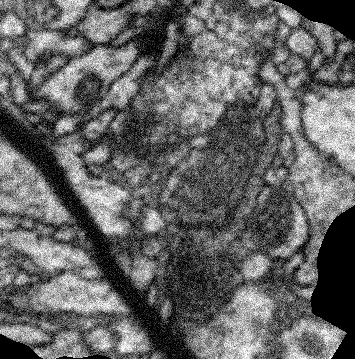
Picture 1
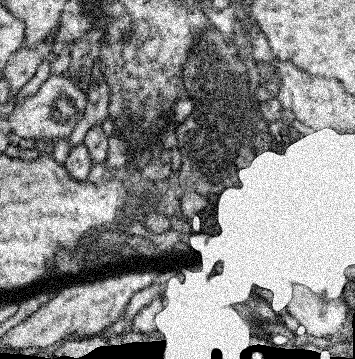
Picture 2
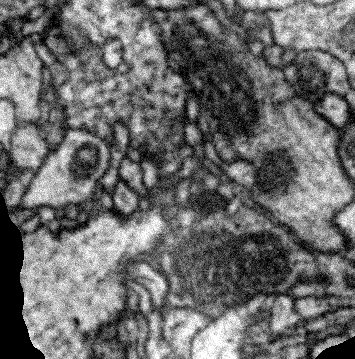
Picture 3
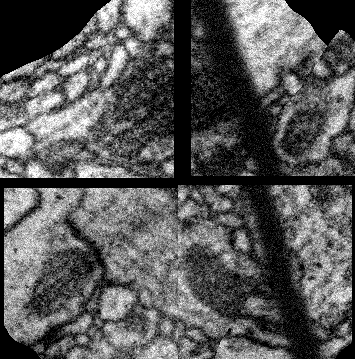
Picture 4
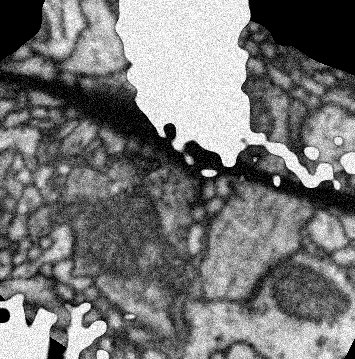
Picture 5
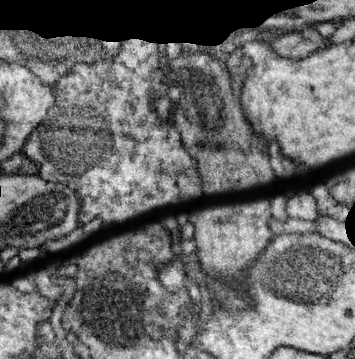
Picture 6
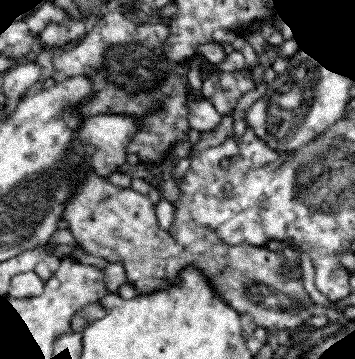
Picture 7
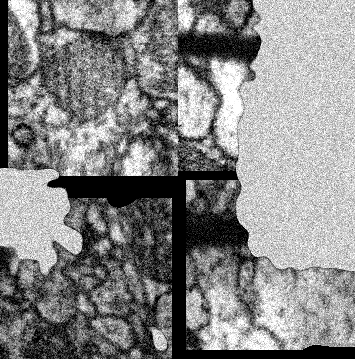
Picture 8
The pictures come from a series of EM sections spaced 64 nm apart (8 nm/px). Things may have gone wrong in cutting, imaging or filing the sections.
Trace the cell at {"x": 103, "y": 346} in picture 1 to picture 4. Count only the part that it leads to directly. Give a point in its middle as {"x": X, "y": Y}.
{"x": 77, "y": 85}

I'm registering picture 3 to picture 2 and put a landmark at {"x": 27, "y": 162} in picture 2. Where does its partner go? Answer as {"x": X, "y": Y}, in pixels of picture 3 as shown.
{"x": 80, "y": 217}

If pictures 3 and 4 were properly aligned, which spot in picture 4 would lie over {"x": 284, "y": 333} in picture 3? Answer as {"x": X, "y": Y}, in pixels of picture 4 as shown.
{"x": 79, "y": 64}

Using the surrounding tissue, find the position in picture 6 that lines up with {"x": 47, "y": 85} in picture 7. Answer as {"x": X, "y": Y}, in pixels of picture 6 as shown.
{"x": 189, "y": 354}

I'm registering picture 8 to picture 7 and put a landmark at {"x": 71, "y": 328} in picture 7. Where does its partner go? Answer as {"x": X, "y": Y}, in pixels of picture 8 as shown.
{"x": 253, "y": 295}

